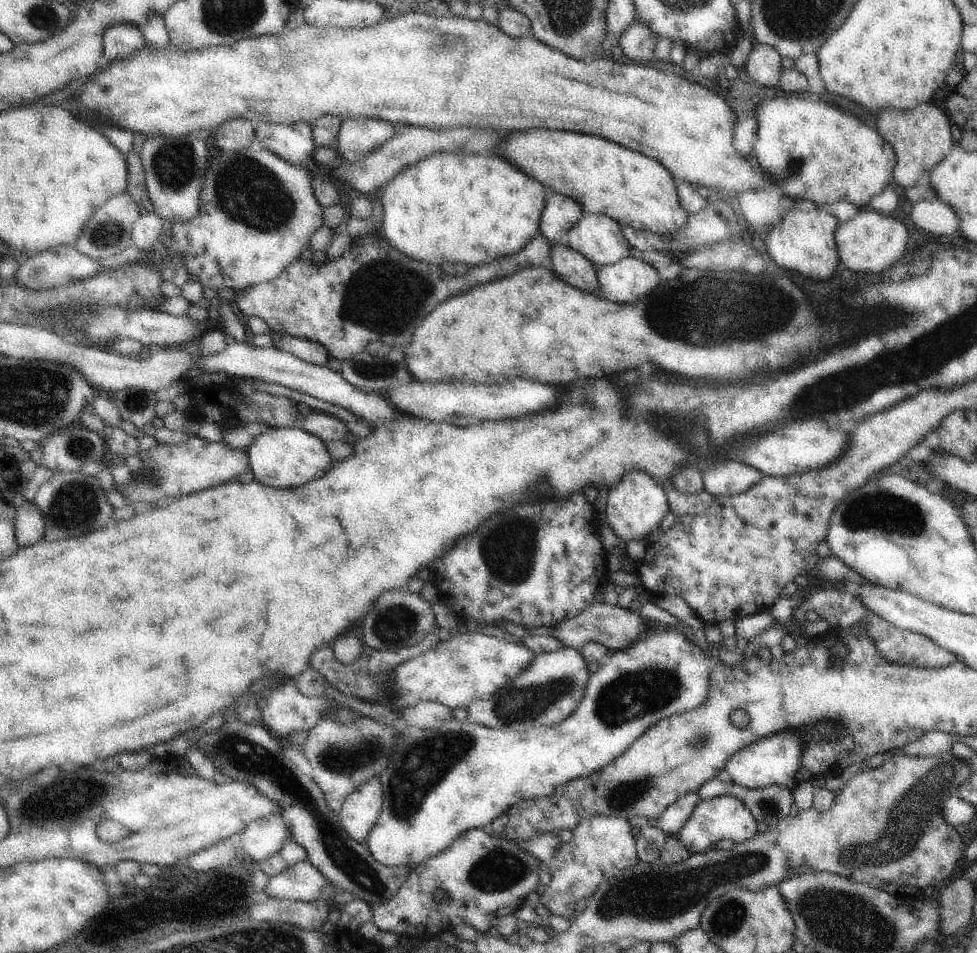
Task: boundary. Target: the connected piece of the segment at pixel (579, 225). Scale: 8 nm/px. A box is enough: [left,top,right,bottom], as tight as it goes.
[565,212,630,268]

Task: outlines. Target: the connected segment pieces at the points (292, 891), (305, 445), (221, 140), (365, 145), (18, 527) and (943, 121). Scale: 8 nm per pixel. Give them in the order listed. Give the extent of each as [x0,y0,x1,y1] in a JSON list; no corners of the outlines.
[[265,860,330,902],[245,429,330,488],[213,119,255,151],[334,119,394,163],[15,501,46,548],[878,104,957,188]]

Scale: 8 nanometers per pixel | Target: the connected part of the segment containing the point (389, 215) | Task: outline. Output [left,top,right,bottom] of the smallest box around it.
[379,150,546,266]

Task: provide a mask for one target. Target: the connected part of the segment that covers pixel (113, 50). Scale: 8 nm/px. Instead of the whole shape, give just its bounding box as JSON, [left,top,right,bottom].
[102,23,146,64]

